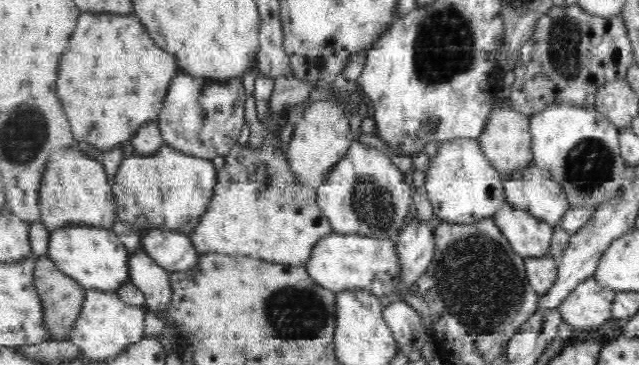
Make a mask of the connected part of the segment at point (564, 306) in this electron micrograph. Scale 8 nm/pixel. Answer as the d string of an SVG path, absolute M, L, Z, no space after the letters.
M588 277L586 281L579 282L574 291L562 301L559 307L561 318L572 327L575 333L597 328L612 318L612 302L616 291L600 285L596 278Z

